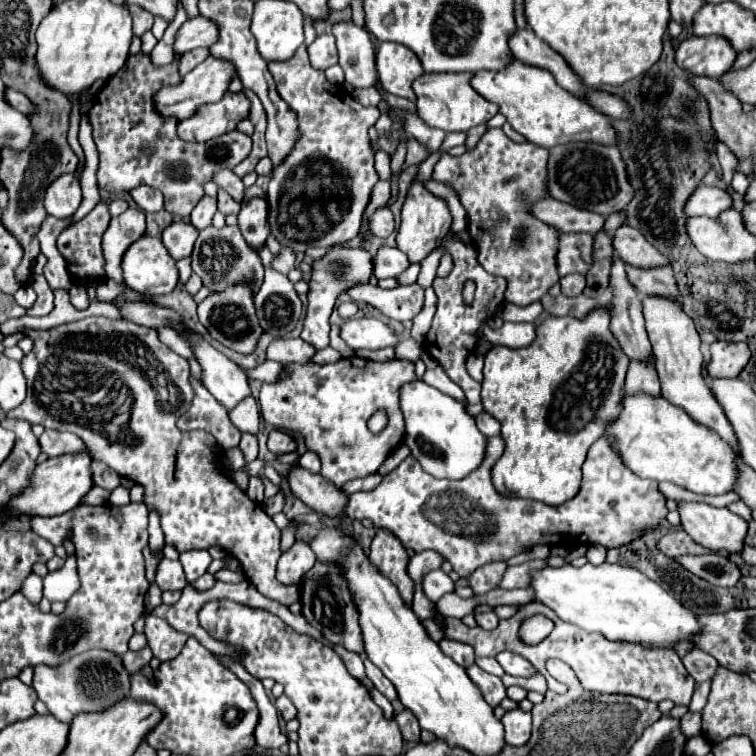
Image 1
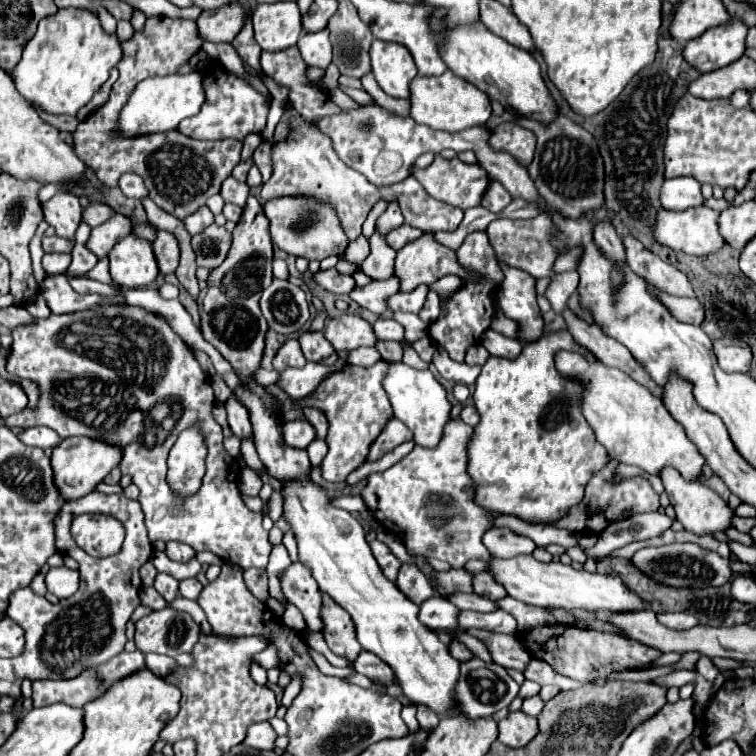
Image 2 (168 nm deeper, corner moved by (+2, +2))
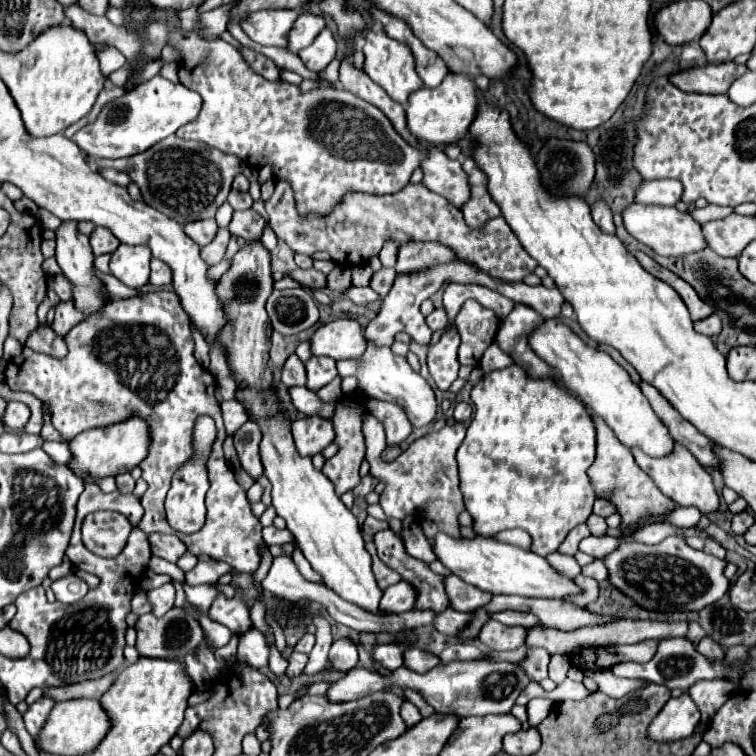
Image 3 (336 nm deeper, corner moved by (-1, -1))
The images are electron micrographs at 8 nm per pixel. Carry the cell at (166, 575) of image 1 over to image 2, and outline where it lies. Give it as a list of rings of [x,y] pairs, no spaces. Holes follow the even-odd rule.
[[[158,574],[154,588],[164,596],[164,600],[170,604],[178,596],[178,580],[170,574]]]

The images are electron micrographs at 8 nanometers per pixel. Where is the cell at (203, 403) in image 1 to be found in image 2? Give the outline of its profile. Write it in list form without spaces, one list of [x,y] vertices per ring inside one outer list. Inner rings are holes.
[[[228,426],[224,428],[224,448],[226,448],[234,458],[240,454],[240,440],[238,440],[238,436],[234,436],[234,434],[230,432]]]

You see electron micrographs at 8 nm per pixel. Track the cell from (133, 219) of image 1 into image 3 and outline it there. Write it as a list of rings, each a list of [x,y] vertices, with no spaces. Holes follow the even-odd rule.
[[[95,227],[95,231],[89,235],[91,239],[91,247],[95,255],[103,255],[103,253],[113,253],[119,247],[119,239],[113,237],[113,233],[105,227]]]

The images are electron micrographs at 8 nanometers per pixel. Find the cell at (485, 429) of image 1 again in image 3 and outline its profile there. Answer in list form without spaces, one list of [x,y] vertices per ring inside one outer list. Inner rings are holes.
[[[459,401],[457,405],[455,405],[455,411],[453,411],[453,417],[455,417],[455,421],[467,421],[467,419],[471,419],[471,405],[469,403],[465,403],[465,401]]]

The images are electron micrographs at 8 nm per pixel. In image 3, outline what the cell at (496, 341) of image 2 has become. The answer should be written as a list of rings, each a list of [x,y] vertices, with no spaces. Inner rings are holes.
[[[491,343],[491,345],[487,347],[487,351],[485,351],[479,367],[483,369],[483,373],[489,373],[489,371],[505,369],[505,367],[511,365],[511,363],[513,363],[513,359],[511,359],[507,353],[503,353],[503,351],[497,347],[497,343]]]

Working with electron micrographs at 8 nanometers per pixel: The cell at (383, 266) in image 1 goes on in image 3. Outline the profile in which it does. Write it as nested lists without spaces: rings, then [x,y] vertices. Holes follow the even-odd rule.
[[[383,267],[381,271],[377,271],[375,275],[373,275],[373,279],[371,279],[371,289],[383,299],[387,293],[389,293],[389,287],[393,285],[393,279],[395,279],[395,269],[387,269],[387,267]]]

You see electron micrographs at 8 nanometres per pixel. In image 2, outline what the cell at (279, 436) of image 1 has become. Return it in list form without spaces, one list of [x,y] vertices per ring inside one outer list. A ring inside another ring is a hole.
[[[294,420],[294,422],[284,422],[282,426],[282,438],[284,444],[292,448],[306,448],[314,440],[314,428],[306,420]]]

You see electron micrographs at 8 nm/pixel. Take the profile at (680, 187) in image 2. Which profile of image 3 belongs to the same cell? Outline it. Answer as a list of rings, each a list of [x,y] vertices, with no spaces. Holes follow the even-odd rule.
[[[675,179],[659,181],[641,181],[641,187],[635,191],[635,201],[645,205],[675,205],[681,199],[683,187]]]

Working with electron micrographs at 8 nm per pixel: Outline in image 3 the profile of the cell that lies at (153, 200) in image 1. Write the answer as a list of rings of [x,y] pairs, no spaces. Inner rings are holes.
[[[99,167],[97,171],[99,171],[107,181],[113,181],[113,183],[117,183],[117,185],[121,185],[121,187],[127,187],[127,185],[131,183],[131,179],[129,179],[125,173],[121,173],[121,171],[105,169],[105,167]]]

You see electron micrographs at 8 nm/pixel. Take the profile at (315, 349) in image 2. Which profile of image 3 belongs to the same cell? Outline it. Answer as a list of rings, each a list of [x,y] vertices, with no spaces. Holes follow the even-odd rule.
[[[311,357],[305,367],[307,367],[307,389],[313,393],[317,393],[321,387],[325,387],[337,377],[335,361],[327,357]]]

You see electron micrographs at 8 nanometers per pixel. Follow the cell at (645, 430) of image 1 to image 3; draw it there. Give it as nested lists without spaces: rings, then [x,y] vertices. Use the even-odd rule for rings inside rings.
[[[543,319],[535,327],[535,333],[529,333],[531,349],[549,363],[557,373],[561,373],[563,383],[571,389],[581,401],[593,409],[605,423],[613,429],[617,439],[625,447],[639,447],[651,457],[663,457],[673,449],[673,437],[669,435],[663,421],[653,413],[649,401],[641,389],[631,381],[629,373],[617,365],[611,355],[589,347],[577,333],[573,333],[561,319]]]

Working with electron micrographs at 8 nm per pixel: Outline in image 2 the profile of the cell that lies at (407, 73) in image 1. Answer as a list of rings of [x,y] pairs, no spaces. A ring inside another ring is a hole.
[[[374,40],[370,48],[372,58],[372,72],[380,88],[394,98],[408,98],[410,90],[408,84],[418,74],[412,54],[394,42]]]

